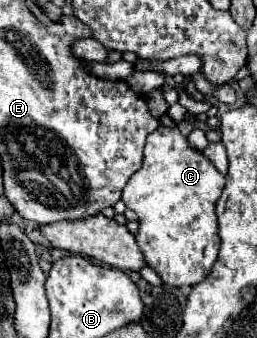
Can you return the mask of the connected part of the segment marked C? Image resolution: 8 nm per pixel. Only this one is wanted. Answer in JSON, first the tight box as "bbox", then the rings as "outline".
{"bbox":[121,126,225,286],"outline":[[[159,126],[147,136],[143,166],[137,170],[127,186],[123,188],[121,200],[139,216],[139,232],[135,234],[137,244],[147,260],[147,264],[161,276],[165,286],[193,286],[201,282],[213,268],[221,240],[217,240],[217,214],[215,204],[225,188],[225,176],[221,176],[215,166],[199,152],[193,150],[187,138],[177,128]]]}

